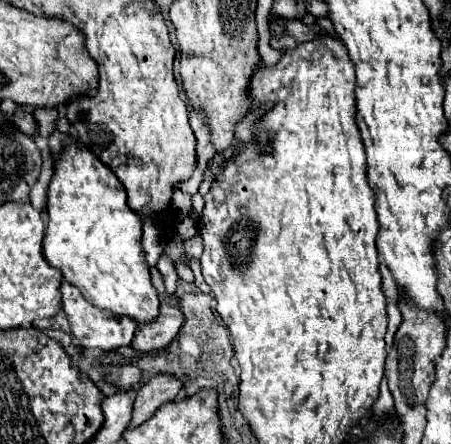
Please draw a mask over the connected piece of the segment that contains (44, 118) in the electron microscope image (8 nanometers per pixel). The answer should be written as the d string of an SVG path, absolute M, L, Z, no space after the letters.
M37 107L37 109L33 111L33 115L35 115L35 121L37 121L37 125L39 125L39 135L41 135L41 137L49 137L49 133L55 129L55 121L57 121L57 117L59 117L57 109Z

